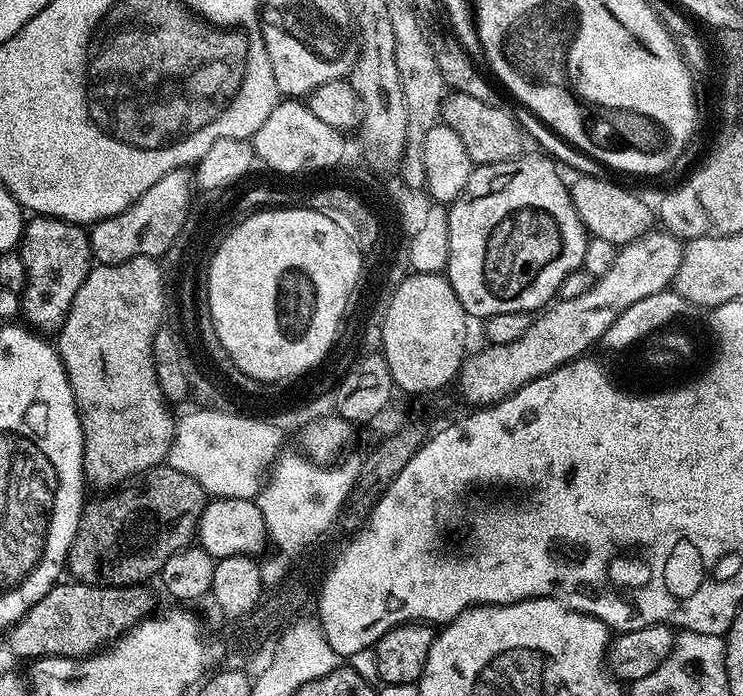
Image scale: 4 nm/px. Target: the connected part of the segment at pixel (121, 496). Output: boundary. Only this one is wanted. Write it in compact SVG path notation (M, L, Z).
M157 466L140 473L139 476L133 476L131 480L125 480L123 484L113 487L111 490L105 491L103 494L96 496L87 501L80 515L78 522L78 530L74 534L74 542L68 551L68 562L66 572L73 581L81 584L103 584L114 588L130 588L133 586L143 585L144 580L148 580L159 573L161 566L166 562L166 558L170 558L170 554L174 554L178 550L189 547L193 543L194 537L197 535L200 526L200 516L204 513L204 505L206 503L206 493L204 488L188 474L182 473L169 466Z

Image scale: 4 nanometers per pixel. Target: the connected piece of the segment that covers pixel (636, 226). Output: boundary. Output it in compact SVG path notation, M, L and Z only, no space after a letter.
M577 175L576 181L571 181L570 191L574 210L578 210L578 218L584 223L592 236L606 238L606 242L614 242L618 246L623 246L642 238L647 232L653 231L654 228L654 208L647 204L640 196L635 196L628 188L623 188L620 184L615 184L612 180L604 180L603 175L585 176Z

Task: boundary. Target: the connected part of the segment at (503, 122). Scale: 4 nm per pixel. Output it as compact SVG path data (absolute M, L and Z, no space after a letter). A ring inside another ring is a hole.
M457 92L447 97L442 113L443 123L450 125L454 134L462 138L466 152L470 154L473 165L497 164L507 160L515 160L525 151L526 135L515 115L511 111L500 108L499 103L487 104L478 102L478 98L470 98L470 94Z

